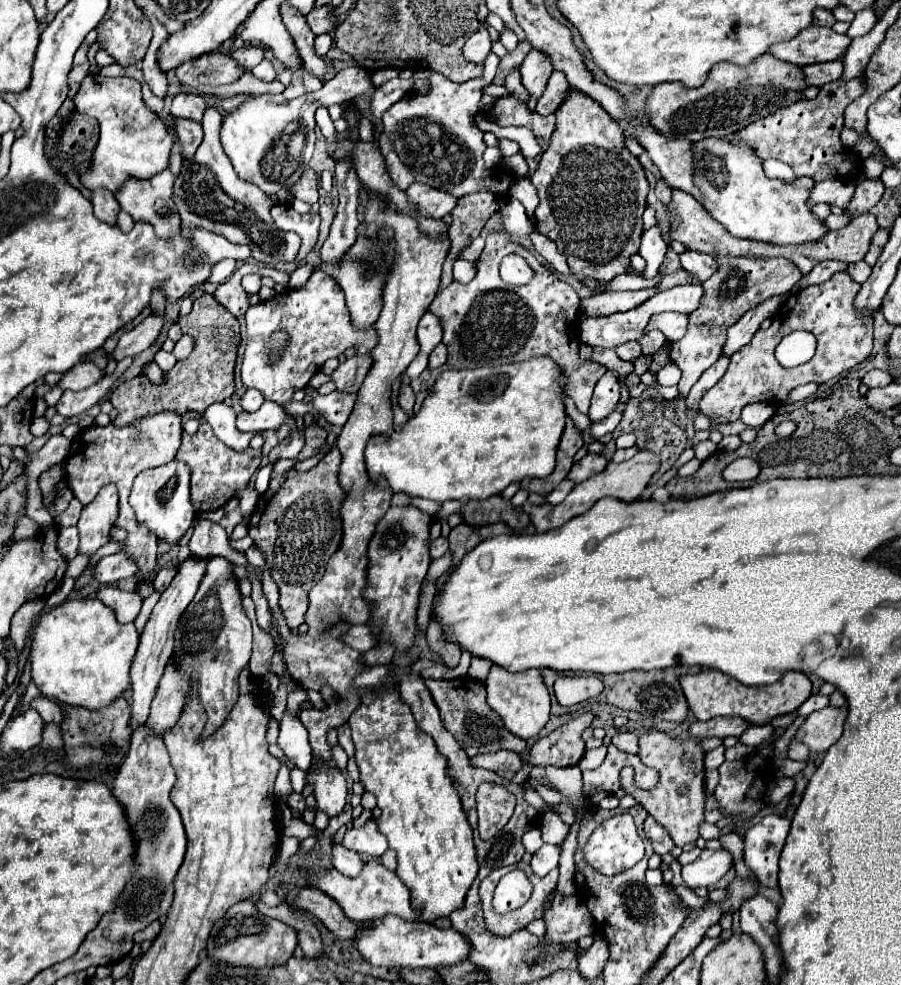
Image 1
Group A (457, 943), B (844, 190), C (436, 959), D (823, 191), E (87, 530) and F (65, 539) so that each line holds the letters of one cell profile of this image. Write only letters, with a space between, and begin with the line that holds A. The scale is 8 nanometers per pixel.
A C
B D
E
F

